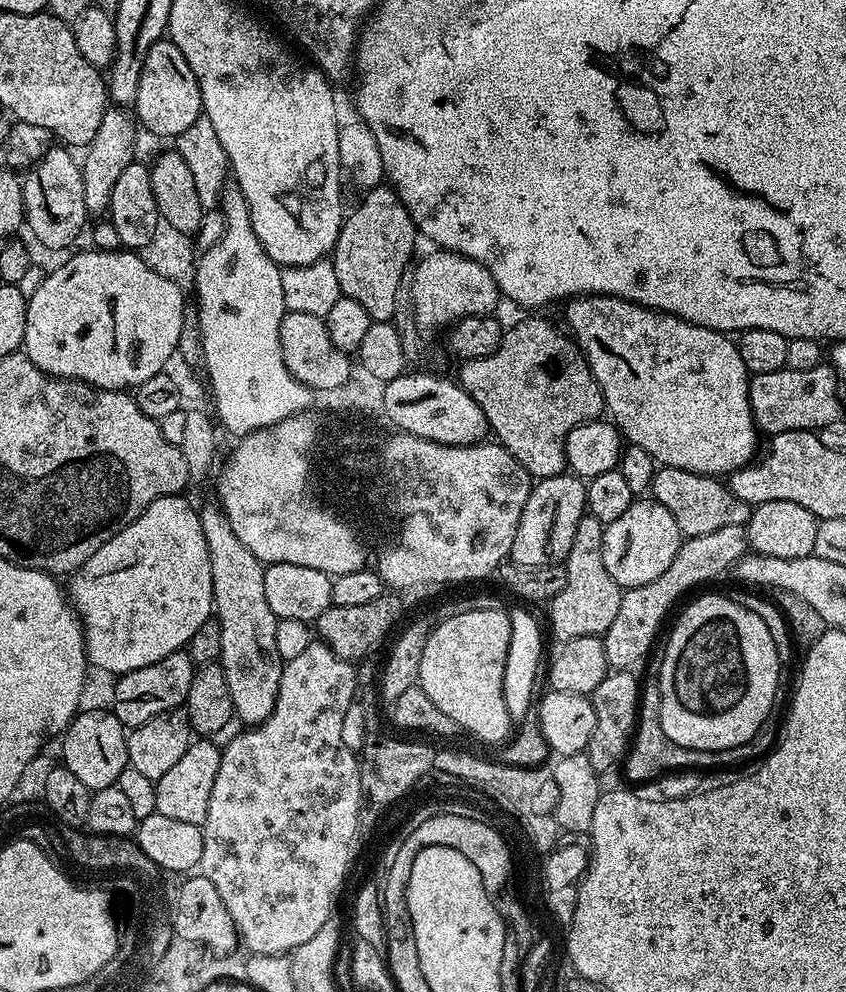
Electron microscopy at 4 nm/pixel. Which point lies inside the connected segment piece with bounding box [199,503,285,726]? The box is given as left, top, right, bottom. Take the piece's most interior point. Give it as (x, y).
(249, 658)

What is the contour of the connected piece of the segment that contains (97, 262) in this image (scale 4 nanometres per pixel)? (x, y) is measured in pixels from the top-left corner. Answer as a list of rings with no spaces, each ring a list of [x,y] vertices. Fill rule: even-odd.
[[[132,250],[73,251],[65,264],[45,275],[44,281],[27,299],[26,330],[22,351],[49,376],[81,380],[106,390],[135,389],[136,385],[163,372],[166,358],[179,346],[186,309],[181,285],[156,273],[140,254]]]

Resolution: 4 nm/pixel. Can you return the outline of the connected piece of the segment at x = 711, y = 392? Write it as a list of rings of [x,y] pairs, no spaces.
[[[577,296],[569,299],[563,308],[565,320],[563,323],[576,345],[580,347],[581,352],[588,357],[590,370],[604,395],[604,407],[607,415],[614,421],[620,430],[621,437],[628,444],[642,446],[642,450],[646,450],[656,459],[657,465],[678,470],[690,470],[694,474],[702,474],[703,476],[724,478],[742,465],[752,463],[758,452],[758,447],[756,448],[758,429],[748,401],[750,374],[742,362],[742,354],[735,339],[729,338],[725,333],[710,330],[706,326],[686,322],[682,318],[670,315],[669,312],[659,312],[657,308],[643,308],[641,304],[635,304],[617,296]]]

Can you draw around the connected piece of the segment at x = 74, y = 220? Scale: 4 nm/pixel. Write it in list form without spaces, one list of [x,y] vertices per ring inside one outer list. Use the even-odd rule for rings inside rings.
[[[49,146],[42,154],[42,158],[37,160],[31,168],[23,173],[22,183],[24,186],[24,224],[32,231],[32,236],[44,248],[49,248],[52,252],[60,252],[63,248],[71,249],[76,239],[80,236],[80,231],[84,228],[84,223],[90,220],[86,210],[86,201],[82,195],[82,174],[77,157],[72,157],[73,153],[64,146]]]

